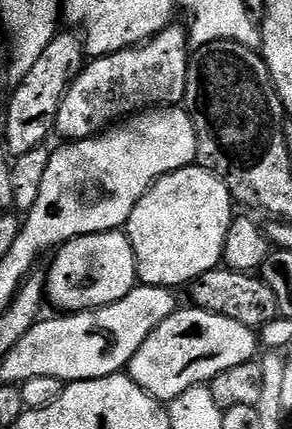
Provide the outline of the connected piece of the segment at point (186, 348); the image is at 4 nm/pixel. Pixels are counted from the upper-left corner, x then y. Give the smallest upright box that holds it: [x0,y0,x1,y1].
[126,309,258,404]

